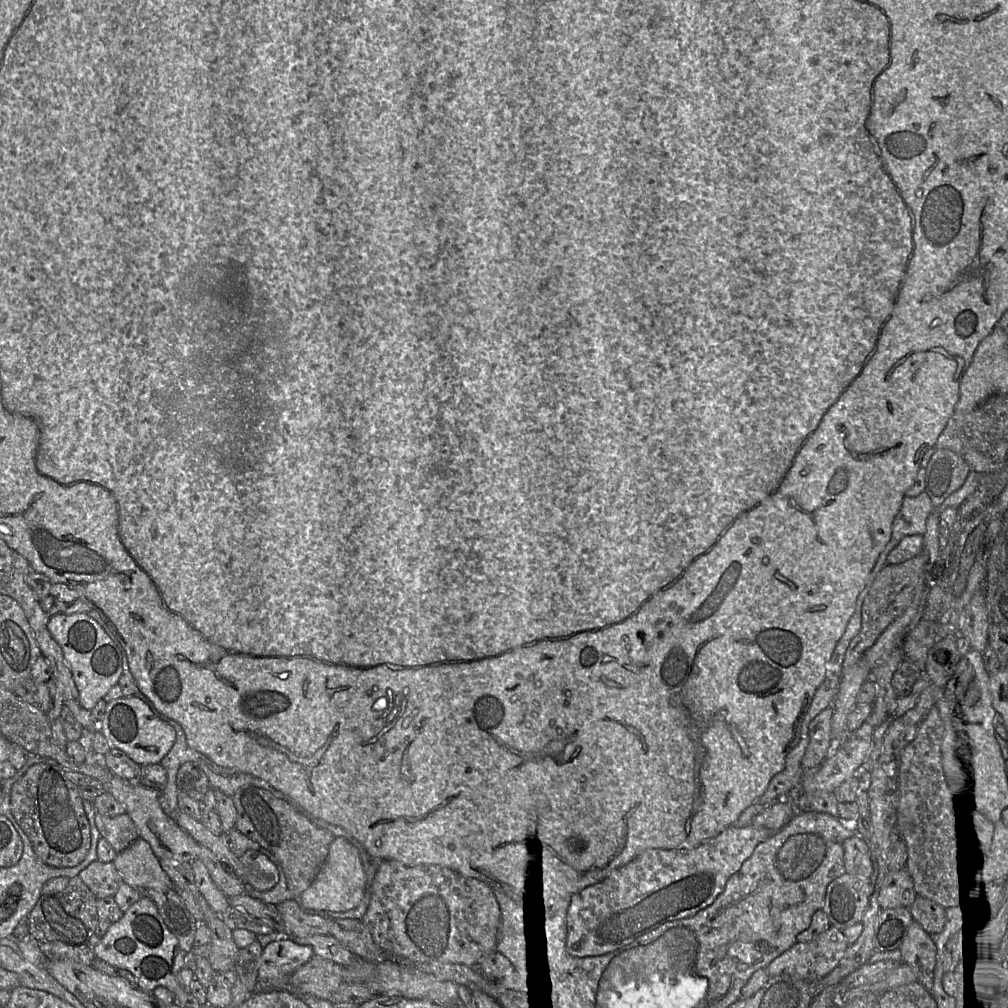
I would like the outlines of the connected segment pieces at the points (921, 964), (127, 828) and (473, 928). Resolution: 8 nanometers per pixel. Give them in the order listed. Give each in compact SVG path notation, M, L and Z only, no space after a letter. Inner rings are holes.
M913 921L899 950L902 963L911 967L917 977L917 982L922 984L932 995L936 946L931 935Z
M96 812L95 823L101 837L104 838L117 853L126 849L140 837L137 828L126 812L114 817Z
M384 860L370 888L370 902L363 924L378 946L390 957L412 963L451 963L476 967L488 953L495 950L500 923L500 909L491 888L484 882L438 865L405 866L396 860Z

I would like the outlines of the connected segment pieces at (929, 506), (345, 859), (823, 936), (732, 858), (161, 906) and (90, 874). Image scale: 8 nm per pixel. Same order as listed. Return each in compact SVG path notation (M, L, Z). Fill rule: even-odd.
M925 491L916 497L904 497L901 508L893 520L891 538L881 551L862 592L869 592L877 574L887 562L887 556L902 538L907 535L923 535L925 533L927 519L934 511L935 507Z
M336 837L329 847L327 858L313 883L300 895L304 908L346 912L354 909L363 899L366 874L358 849L344 837Z
M830 926L810 942L796 942L765 968L770 977L790 975L805 980L820 980L838 965L845 956L848 945L844 932Z
M749 825L729 826L718 836L692 849L648 849L624 866L612 871L608 877L571 896L568 911L570 952L574 957L600 956L628 945L639 936L660 925L695 915L710 906L724 891L728 879L739 871L755 848L774 832Z
M147 889L142 894L156 905L159 914L170 931L177 937L180 948L189 954L194 948L197 921L187 910L180 895L174 890Z
M95 860L79 873L79 877L97 899L113 897L123 882L113 861Z

